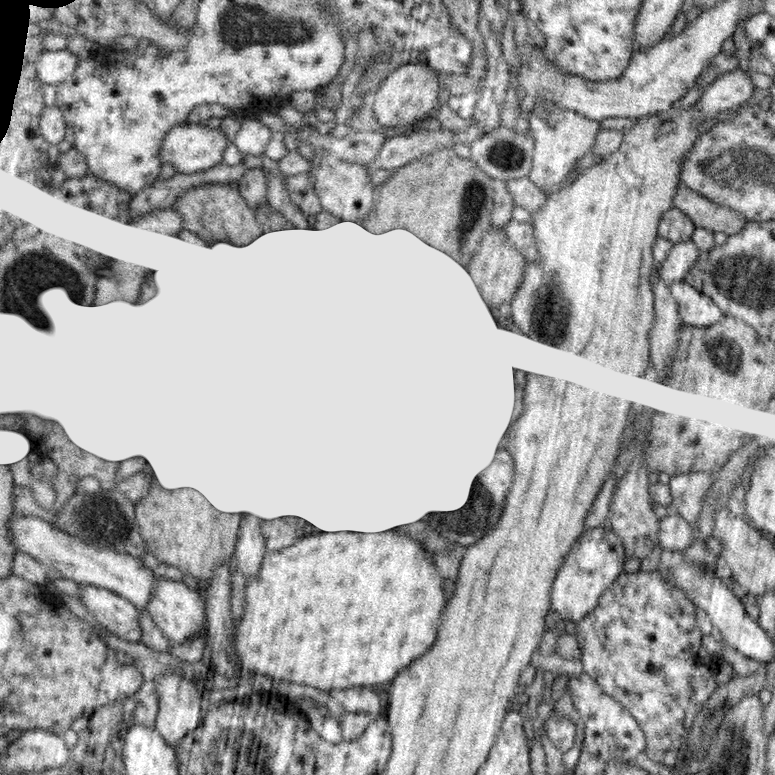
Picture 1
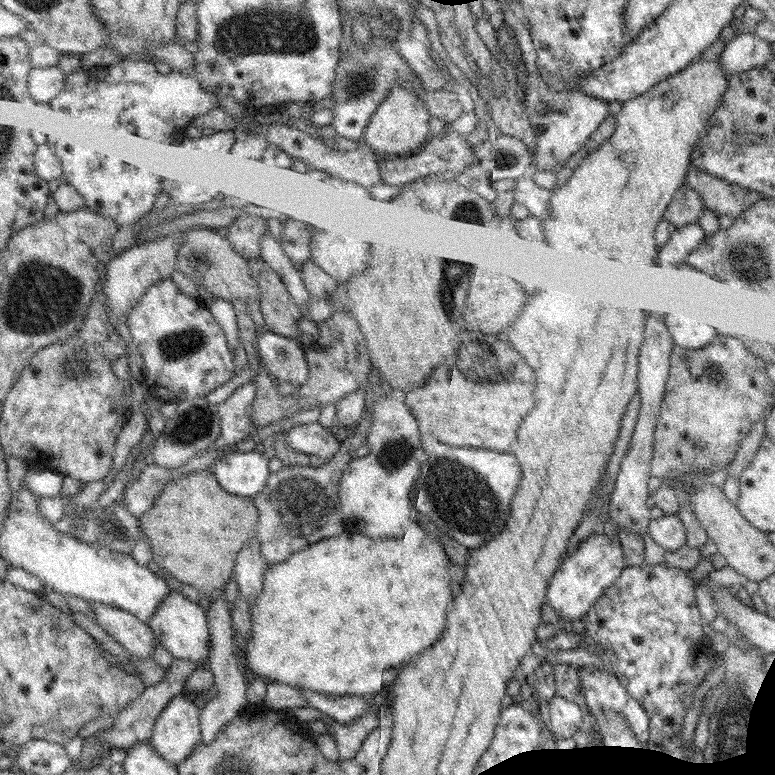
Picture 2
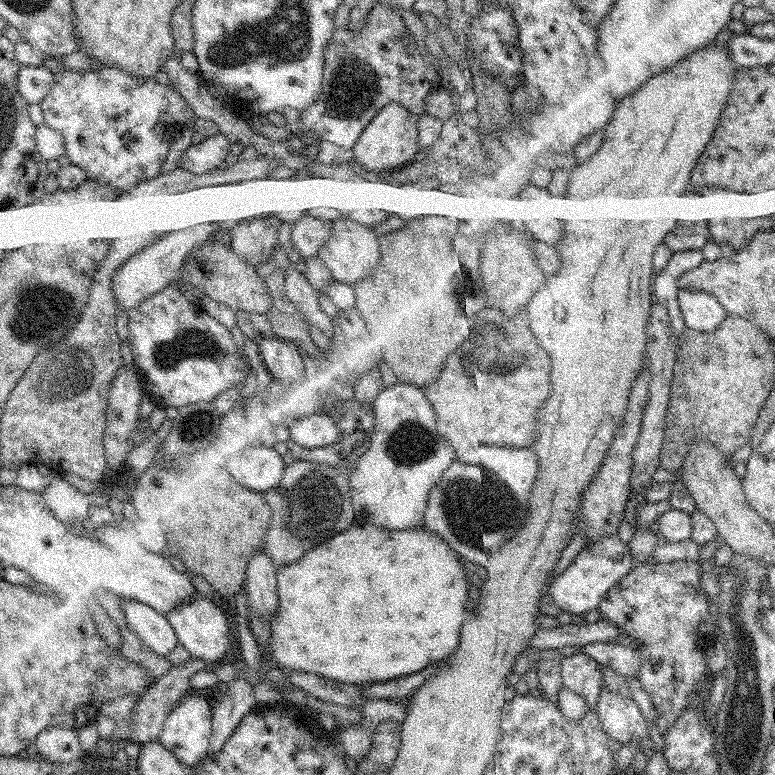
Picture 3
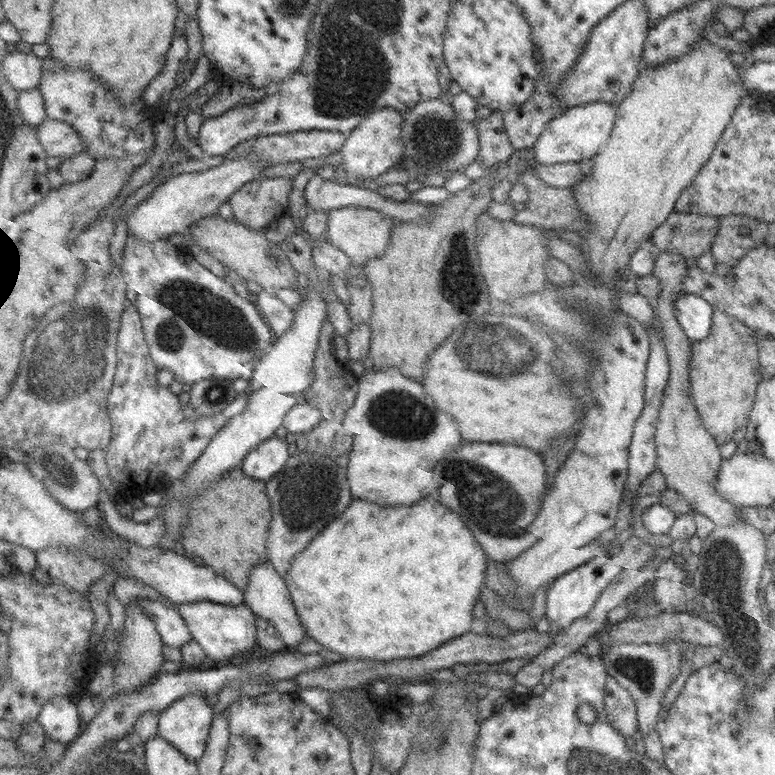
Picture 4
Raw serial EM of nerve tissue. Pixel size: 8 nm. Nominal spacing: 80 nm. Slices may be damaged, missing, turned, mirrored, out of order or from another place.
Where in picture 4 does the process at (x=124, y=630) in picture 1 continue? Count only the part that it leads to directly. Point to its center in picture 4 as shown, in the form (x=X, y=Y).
(x=172, y=625)

